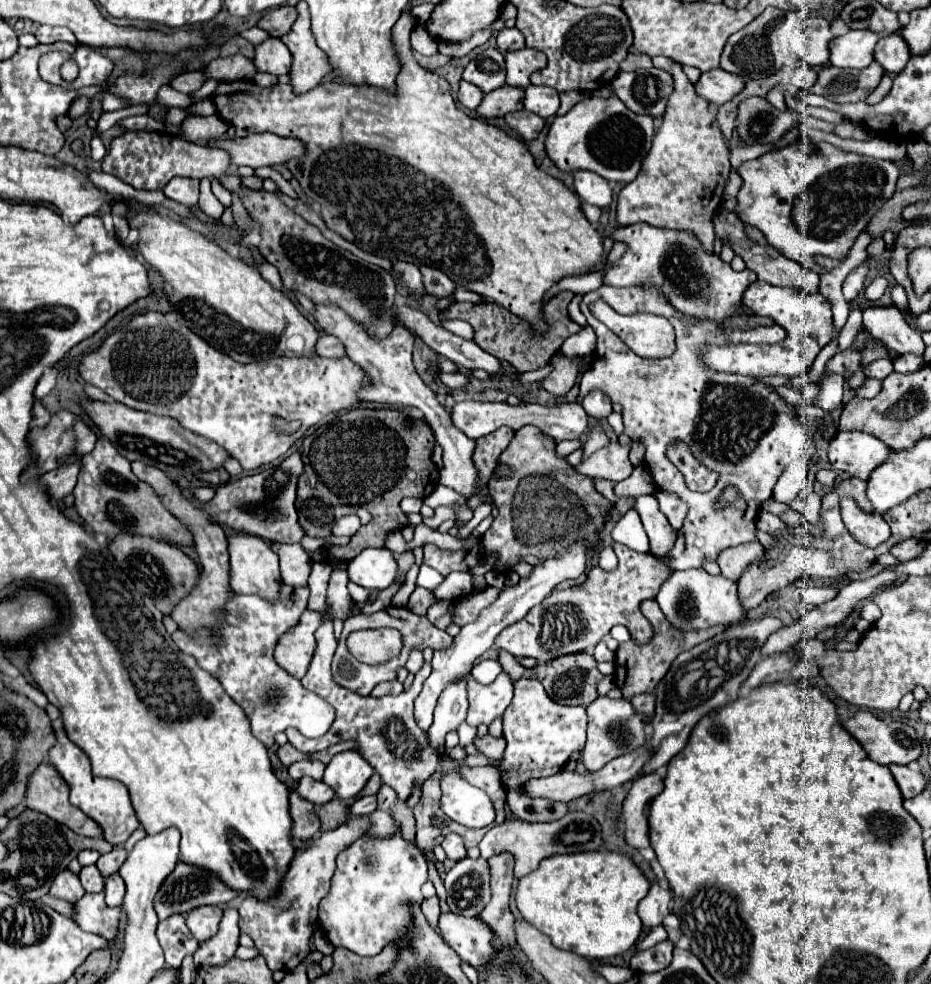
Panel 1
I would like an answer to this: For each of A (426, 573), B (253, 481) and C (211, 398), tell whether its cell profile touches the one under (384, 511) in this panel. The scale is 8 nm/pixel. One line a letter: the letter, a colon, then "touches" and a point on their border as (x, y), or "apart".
A: apart
B: touches (295, 494)
C: touches (341, 410)

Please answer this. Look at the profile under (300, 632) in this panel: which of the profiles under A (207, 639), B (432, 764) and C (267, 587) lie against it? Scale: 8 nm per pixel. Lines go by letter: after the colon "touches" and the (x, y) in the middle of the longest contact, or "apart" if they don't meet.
A: touches (277, 643)
B: touches (315, 647)
C: apart

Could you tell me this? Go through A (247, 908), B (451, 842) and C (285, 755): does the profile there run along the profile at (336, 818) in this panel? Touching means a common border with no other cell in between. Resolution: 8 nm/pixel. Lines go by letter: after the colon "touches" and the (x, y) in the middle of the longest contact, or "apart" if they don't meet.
A: touches (337, 827)
B: apart
C: apart

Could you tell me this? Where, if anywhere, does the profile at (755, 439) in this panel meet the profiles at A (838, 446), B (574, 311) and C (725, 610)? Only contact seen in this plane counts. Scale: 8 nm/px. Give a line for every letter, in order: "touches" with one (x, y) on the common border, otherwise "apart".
A: apart
B: touches (582, 311)
C: touches (686, 569)

